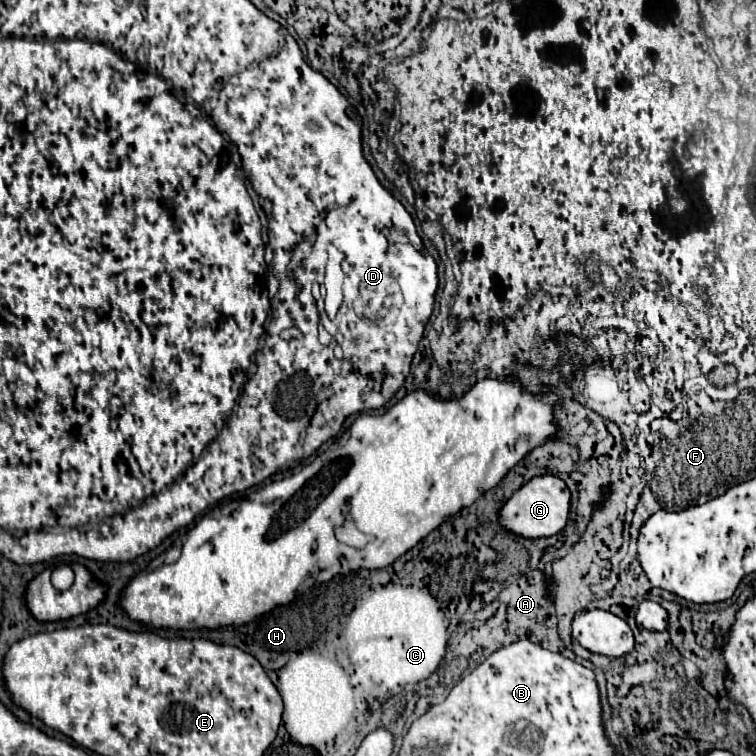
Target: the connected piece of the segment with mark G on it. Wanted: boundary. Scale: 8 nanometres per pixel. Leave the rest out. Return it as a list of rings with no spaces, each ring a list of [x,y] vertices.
[[[537,476],[529,480],[525,486],[521,486],[501,508],[499,522],[513,534],[519,534],[523,538],[547,538],[563,530],[569,518],[569,500],[571,492],[567,490],[567,484],[559,476]]]

